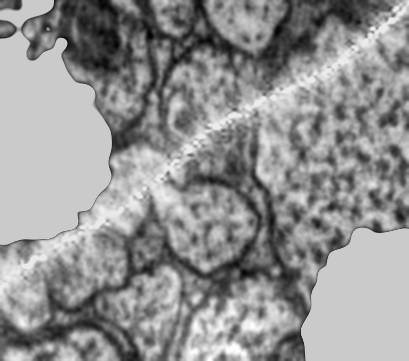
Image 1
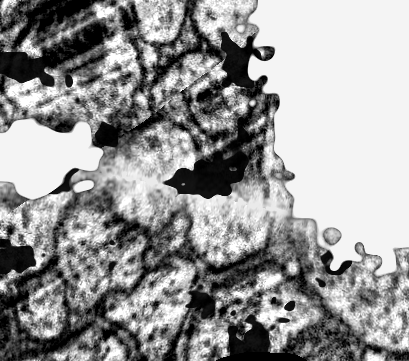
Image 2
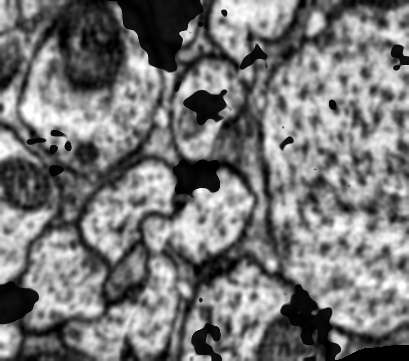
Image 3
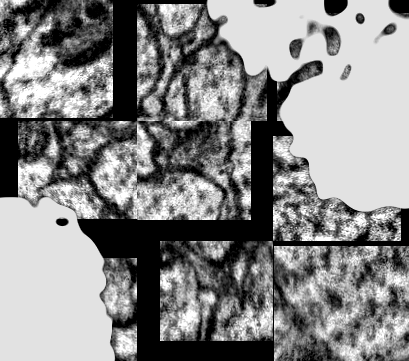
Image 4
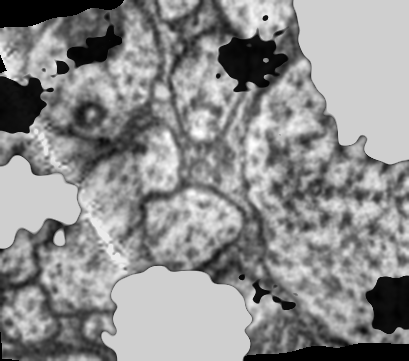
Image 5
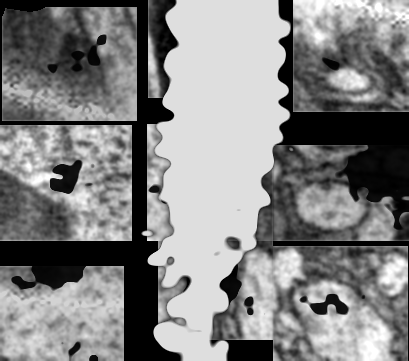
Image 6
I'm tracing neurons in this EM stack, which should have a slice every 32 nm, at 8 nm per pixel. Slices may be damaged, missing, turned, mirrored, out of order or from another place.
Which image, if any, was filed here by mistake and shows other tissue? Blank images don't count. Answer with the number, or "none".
6

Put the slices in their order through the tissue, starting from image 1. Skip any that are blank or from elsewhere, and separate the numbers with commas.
1, 2, 3, 4, 5

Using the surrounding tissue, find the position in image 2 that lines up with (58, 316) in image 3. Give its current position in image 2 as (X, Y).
(99, 291)

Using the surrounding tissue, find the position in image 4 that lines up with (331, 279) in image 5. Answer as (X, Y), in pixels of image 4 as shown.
(333, 294)

